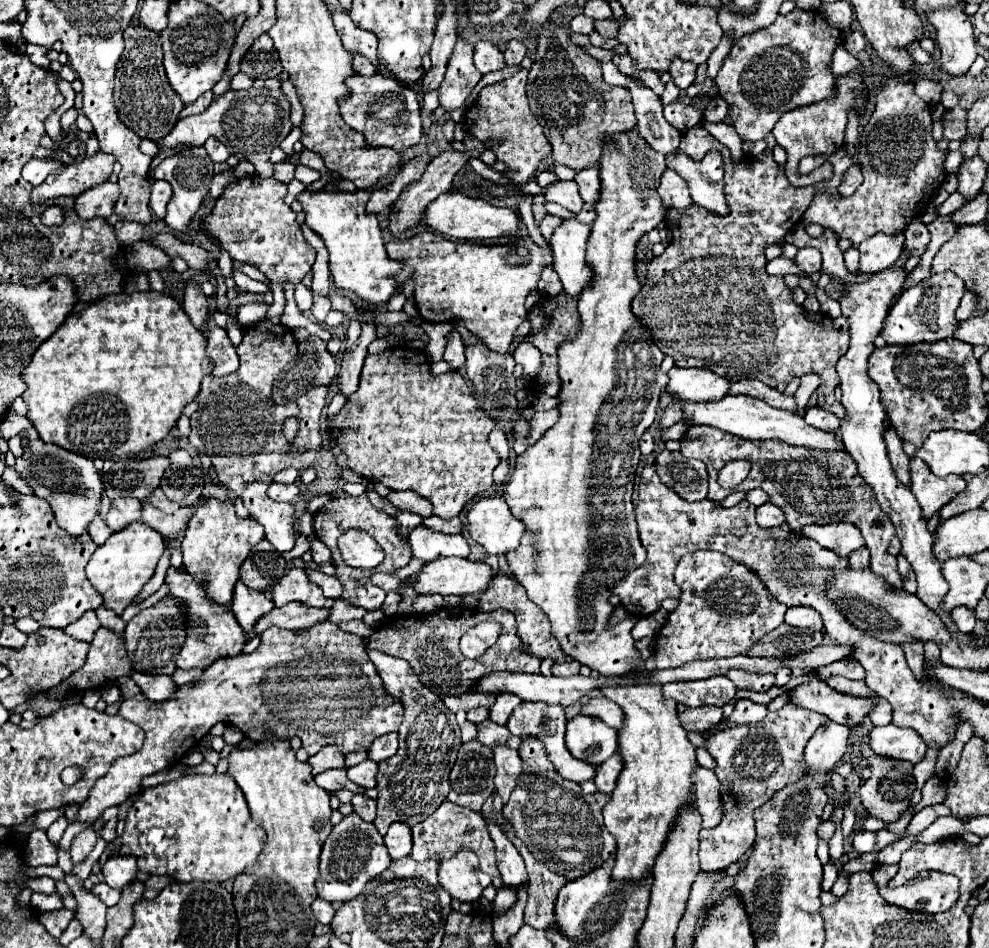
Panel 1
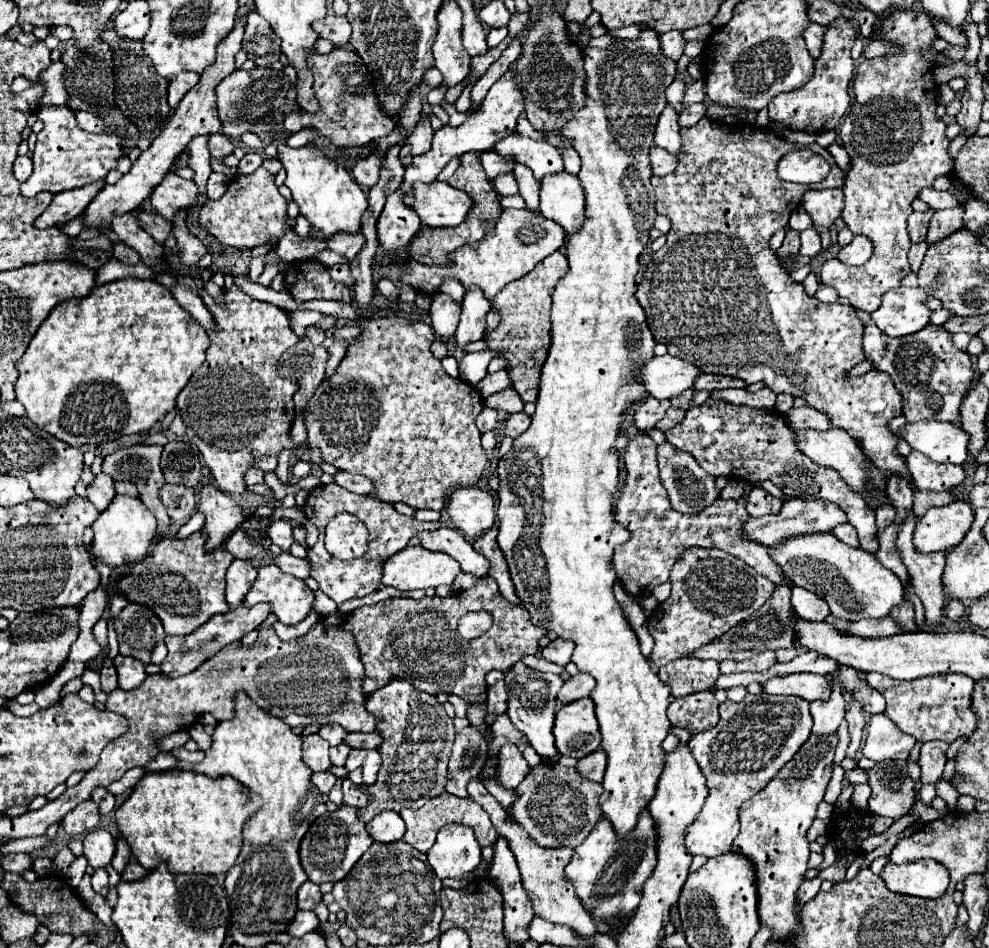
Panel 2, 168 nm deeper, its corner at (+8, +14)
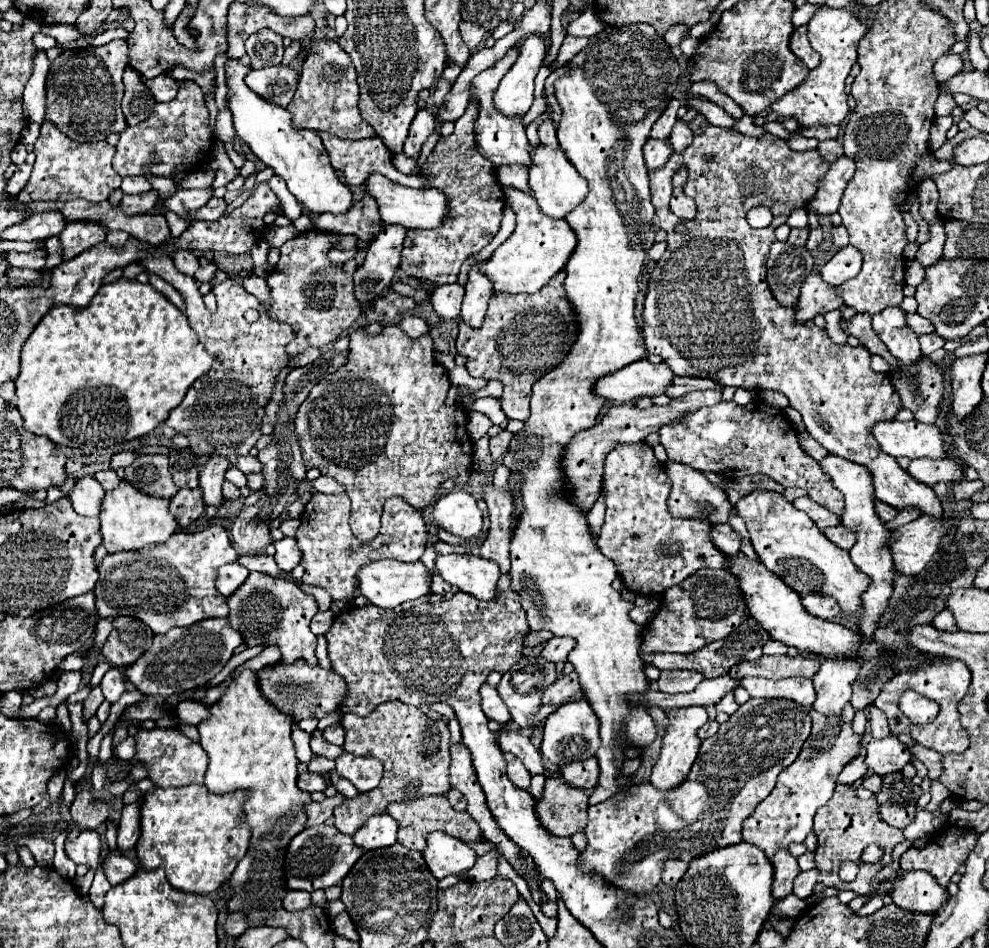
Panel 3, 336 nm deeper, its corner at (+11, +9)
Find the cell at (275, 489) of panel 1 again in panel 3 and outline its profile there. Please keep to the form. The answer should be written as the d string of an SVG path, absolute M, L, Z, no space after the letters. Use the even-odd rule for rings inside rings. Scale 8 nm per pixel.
M232 467L232 469L226 471L226 479L232 481L236 487L246 487L246 485L248 485L246 475L244 475L240 469L236 469L236 467Z

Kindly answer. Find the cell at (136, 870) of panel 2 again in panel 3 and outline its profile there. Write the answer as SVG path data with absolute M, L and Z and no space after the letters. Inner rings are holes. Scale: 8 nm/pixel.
M114 851L114 853L110 853L110 857L106 861L104 873L106 873L106 879L110 881L110 885L120 885L120 883L128 881L130 877L134 877L136 865L132 859L118 855L118 851Z

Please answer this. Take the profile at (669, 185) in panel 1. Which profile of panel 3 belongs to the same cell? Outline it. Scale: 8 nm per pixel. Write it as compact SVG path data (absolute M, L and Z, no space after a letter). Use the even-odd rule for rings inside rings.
M648 139L646 147L644 147L644 161L648 165L648 169L658 169L664 167L668 163L668 157L672 155L672 147L668 141L656 141L656 139Z

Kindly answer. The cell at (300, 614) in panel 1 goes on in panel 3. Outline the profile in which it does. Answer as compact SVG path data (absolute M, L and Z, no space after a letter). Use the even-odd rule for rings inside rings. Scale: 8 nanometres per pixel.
M206 619L190 627L174 627L168 633L154 637L154 643L146 655L142 655L134 667L126 667L126 677L144 695L170 697L176 691L194 689L208 683L240 645L242 635L238 635L238 631L234 631L226 619Z

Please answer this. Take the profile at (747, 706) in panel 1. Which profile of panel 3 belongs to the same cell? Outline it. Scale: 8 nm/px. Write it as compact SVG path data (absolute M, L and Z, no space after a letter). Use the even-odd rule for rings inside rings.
M726 693L726 697L718 701L716 709L718 709L718 711L724 711L724 713L728 713L728 715L732 715L732 713L738 709L738 703L736 703L736 699L734 699L734 693Z

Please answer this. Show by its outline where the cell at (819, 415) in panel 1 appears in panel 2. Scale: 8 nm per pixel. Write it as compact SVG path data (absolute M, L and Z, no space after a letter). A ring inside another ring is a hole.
M809 406L791 408L785 418L793 430L829 430L829 418L825 418L825 414L817 414L817 410L809 410Z

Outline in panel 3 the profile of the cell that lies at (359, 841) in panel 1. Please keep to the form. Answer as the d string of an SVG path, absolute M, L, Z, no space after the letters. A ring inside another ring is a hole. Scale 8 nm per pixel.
M318 825L318 827L306 827L302 833L298 833L286 853L286 883L290 889L304 889L304 891L316 891L316 889L328 889L332 885L342 883L346 873L352 869L352 865L362 857L364 849L356 847L350 835L338 833L332 825Z

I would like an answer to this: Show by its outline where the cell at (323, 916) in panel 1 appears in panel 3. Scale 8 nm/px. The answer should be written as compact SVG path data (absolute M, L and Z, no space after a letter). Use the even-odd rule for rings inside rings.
M290 891L290 893L282 899L282 905L284 905L284 909L288 909L288 911L304 911L306 907L312 905L310 893L306 893L306 891Z

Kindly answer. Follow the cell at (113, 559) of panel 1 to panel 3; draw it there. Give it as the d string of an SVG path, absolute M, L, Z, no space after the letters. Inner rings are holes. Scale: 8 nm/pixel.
M122 481L114 491L108 491L102 501L100 511L100 535L102 545L108 553L116 551L136 551L146 545L158 545L164 543L178 527L176 519L168 511L168 499L156 499L150 495L144 495L136 491L132 485Z

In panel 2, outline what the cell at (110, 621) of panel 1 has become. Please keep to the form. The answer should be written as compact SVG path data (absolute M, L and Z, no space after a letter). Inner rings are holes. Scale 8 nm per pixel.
M117 656L113 660L113 666L117 670L117 676L119 676L119 688L121 690L133 690L137 688L145 678L145 666L133 658L125 658L125 656Z

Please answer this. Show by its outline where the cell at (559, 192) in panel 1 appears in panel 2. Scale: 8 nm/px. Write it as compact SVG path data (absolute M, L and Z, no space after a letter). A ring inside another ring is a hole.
M517 132L499 140L493 146L493 150L503 158L511 158L513 162L529 166L537 180L541 180L545 174L563 170L561 154L557 154L557 150L553 150L553 146L549 146L547 142L531 140Z

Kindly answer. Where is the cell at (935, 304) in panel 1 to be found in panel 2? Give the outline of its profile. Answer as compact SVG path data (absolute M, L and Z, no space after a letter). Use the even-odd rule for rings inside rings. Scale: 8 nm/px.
M899 286L883 296L881 306L871 314L877 328L891 336L901 338L923 330L929 322L931 310L923 304L929 298L929 290Z

